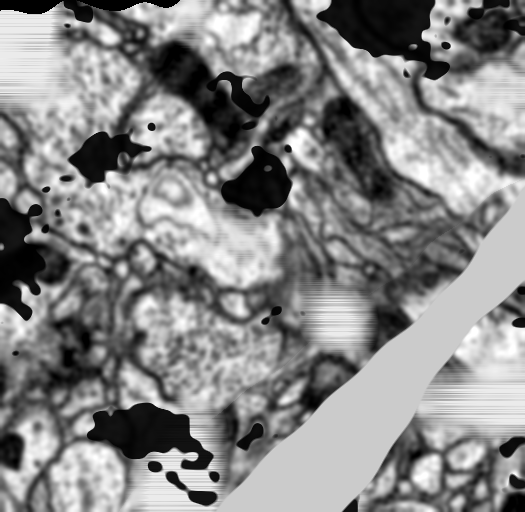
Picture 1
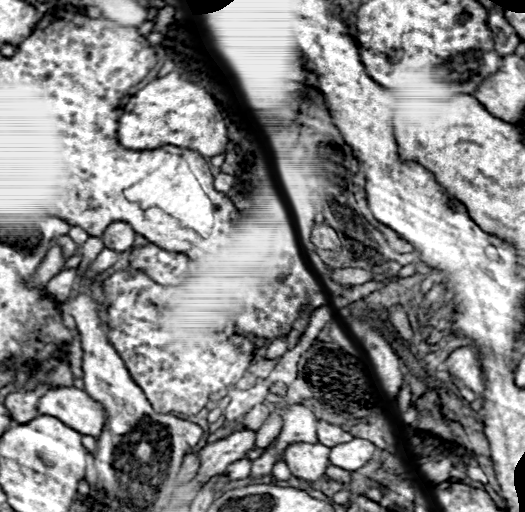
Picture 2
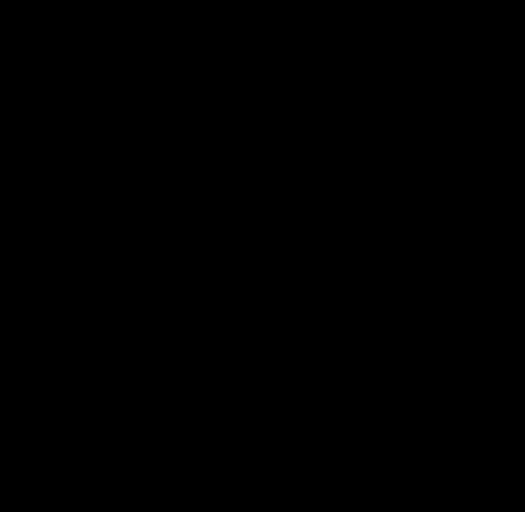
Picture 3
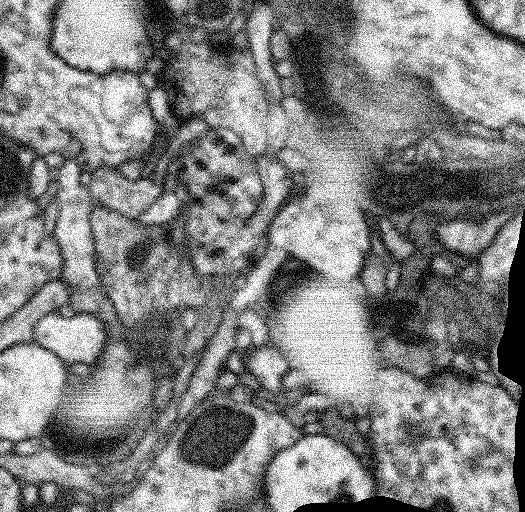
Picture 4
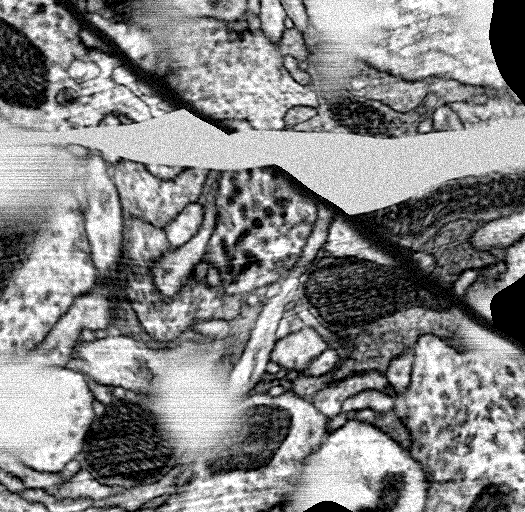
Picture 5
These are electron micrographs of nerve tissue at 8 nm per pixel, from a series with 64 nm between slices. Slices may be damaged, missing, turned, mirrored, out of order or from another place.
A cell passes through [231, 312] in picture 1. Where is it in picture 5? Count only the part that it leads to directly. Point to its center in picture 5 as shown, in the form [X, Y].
[190, 221]

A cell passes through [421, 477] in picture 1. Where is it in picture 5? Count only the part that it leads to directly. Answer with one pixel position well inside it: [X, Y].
[297, 349]

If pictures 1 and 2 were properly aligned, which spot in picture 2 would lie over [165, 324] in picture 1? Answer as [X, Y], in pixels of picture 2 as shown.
[132, 300]

